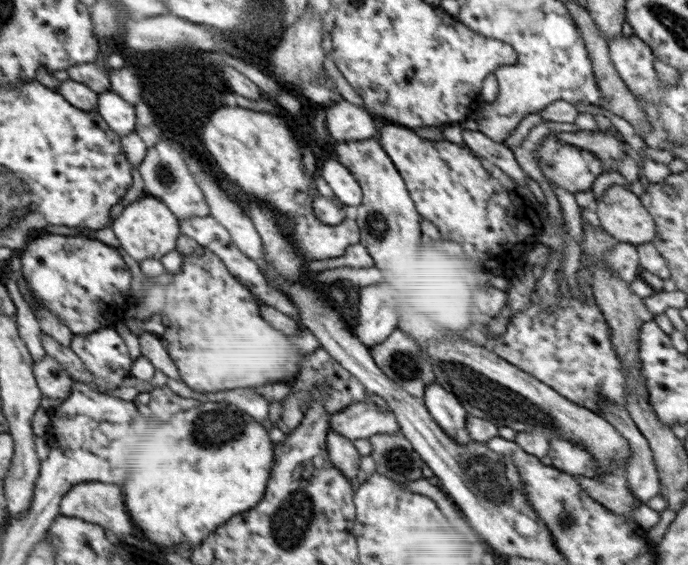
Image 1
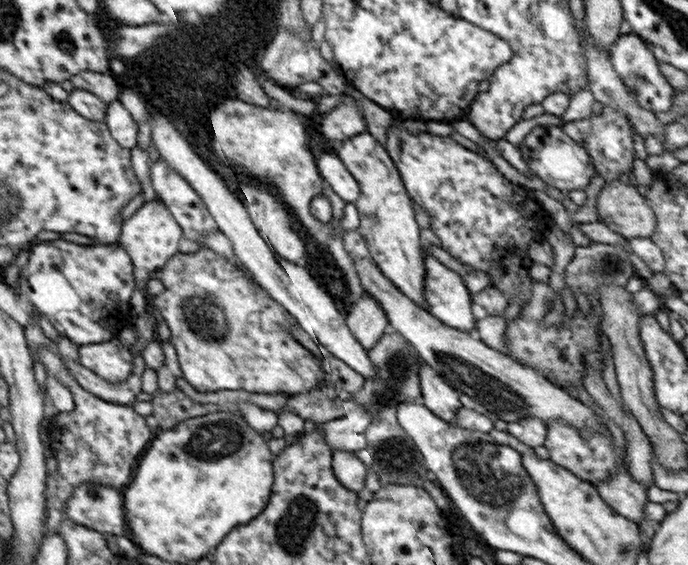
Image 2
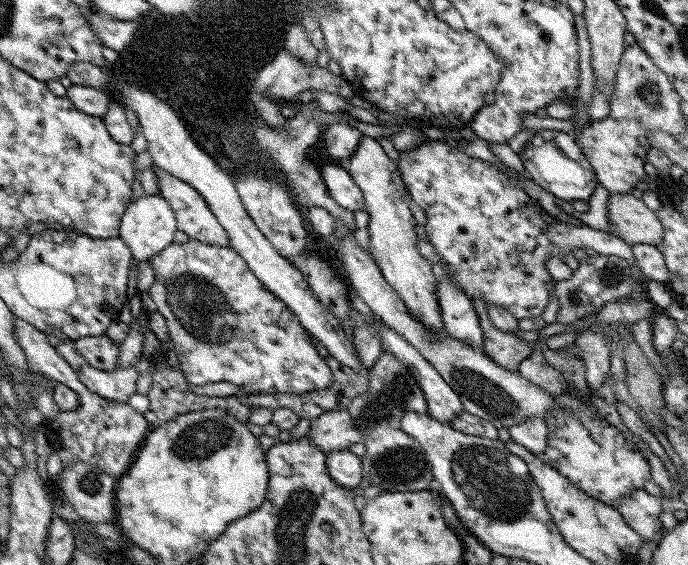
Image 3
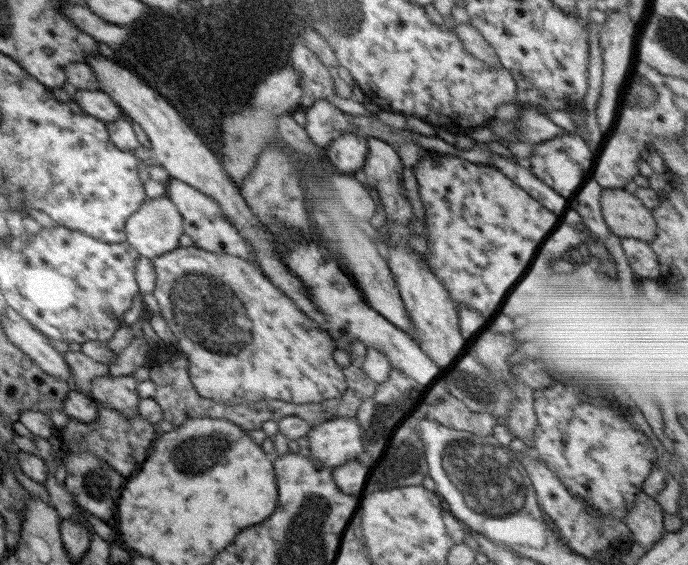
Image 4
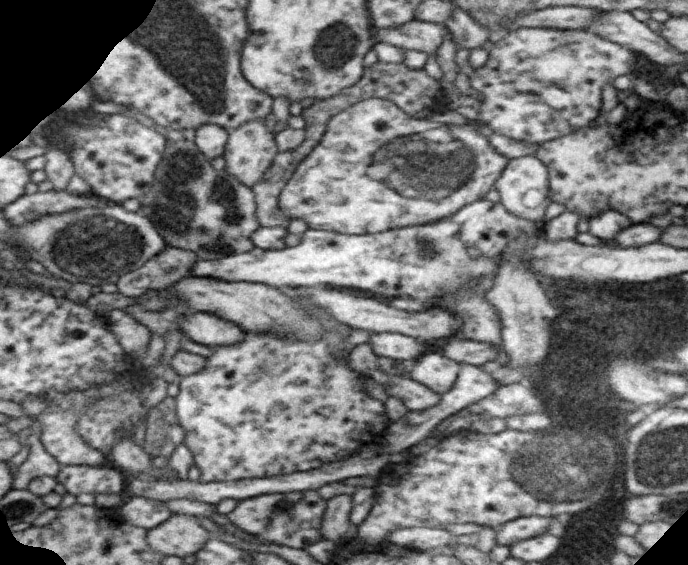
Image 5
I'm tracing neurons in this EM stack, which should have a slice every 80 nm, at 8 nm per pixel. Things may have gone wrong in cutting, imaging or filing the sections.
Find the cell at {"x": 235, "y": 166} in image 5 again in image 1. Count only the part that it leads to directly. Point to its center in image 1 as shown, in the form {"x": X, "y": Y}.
{"x": 363, "y": 420}

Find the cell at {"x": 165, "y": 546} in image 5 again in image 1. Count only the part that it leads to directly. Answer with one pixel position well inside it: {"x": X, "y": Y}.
{"x": 620, "y": 212}

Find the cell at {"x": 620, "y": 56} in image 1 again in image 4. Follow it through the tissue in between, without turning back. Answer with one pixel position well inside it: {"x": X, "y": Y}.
{"x": 635, "y": 103}

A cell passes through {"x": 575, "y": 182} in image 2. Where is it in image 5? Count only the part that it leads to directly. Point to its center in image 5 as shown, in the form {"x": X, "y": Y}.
{"x": 292, "y": 519}

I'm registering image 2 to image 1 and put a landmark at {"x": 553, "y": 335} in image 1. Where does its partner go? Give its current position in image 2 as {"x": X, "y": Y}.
{"x": 549, "y": 328}

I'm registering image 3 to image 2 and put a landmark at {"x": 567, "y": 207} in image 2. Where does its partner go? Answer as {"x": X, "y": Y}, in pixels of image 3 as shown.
{"x": 571, "y": 214}

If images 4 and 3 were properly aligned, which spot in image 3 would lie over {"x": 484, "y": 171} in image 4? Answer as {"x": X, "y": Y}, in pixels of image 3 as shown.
{"x": 473, "y": 165}

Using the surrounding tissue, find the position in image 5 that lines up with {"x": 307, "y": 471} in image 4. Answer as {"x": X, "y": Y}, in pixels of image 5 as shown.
{"x": 247, "y": 120}

